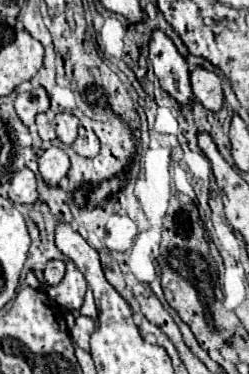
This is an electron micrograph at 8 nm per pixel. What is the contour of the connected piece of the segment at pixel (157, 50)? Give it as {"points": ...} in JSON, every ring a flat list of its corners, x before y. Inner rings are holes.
{"points":[[153,29,149,43,149,59,153,63,155,75,161,87,175,97,181,105,191,103,191,85,189,85,189,67,185,57,177,51,175,43,159,29]]}

